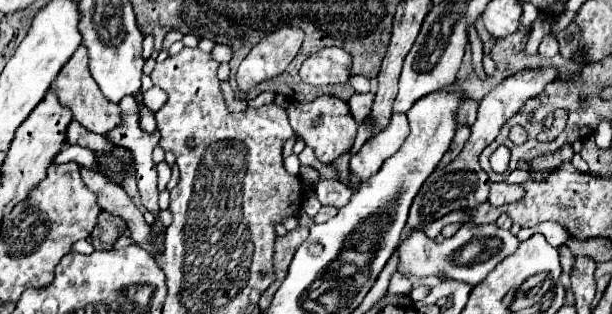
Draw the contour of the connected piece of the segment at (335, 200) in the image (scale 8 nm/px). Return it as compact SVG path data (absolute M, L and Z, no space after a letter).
M319 179L315 185L315 195L321 201L321 205L343 207L351 199L353 189L349 189L339 179Z

